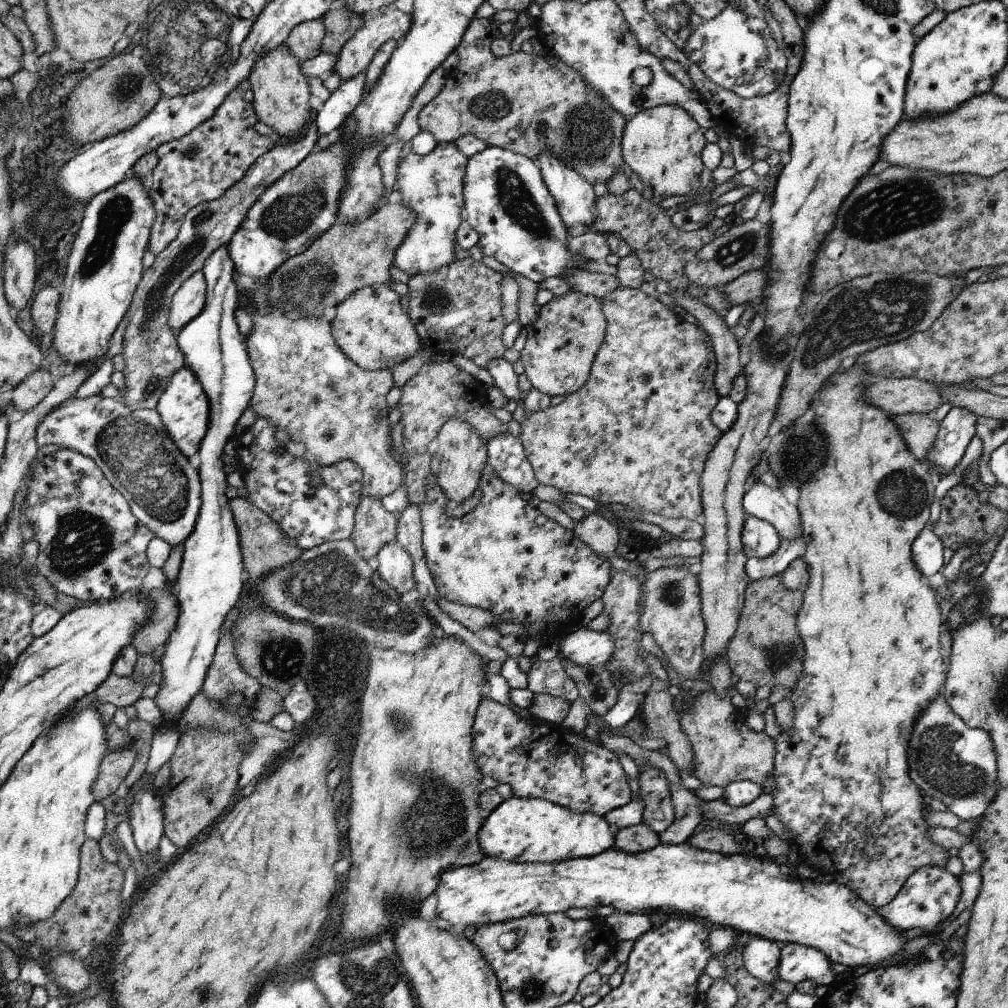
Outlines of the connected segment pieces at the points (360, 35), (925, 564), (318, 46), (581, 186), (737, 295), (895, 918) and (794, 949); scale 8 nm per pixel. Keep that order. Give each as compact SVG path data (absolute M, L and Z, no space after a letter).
M399 9L388 10L365 22L343 52L337 56L333 72L340 76L341 84L366 73L380 46L388 40L404 40L410 28L412 14Z
M926 527L912 544L911 551L918 570L922 570L927 577L940 571L945 565L944 548L940 538Z
M322 20L302 22L292 28L286 40L288 48L300 62L315 58L322 51L322 40L326 36L326 28Z
M548 148L540 152L537 158L537 163L541 167L544 184L554 197L558 207L558 214L564 222L564 228L568 232L579 225L585 228L590 228L596 222L597 208L596 208L596 195L594 195L594 187L588 184L586 178L582 178L575 170L570 170L566 164L562 164Z
M763 268L753 270L726 284L722 292L724 292L724 296L730 302L731 307L739 306L764 296L764 286L768 286L766 282L768 282L766 270Z
M922 866L916 870L900 888L892 902L882 907L874 907L876 912L888 922L888 926L899 931L914 930L919 928L927 936L940 935L944 930L943 924L956 910L960 902L962 887L959 876L950 874L945 868L940 866Z
M788 943L781 950L778 974L780 980L794 984L803 980L813 980L816 985L830 986L836 981L831 966L832 962L824 952L812 946Z

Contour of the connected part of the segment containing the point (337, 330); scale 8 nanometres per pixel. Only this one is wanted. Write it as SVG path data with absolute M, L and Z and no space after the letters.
M386 284L363 287L352 293L346 301L342 301L336 307L336 316L331 321L334 337L339 346L343 349L344 354L352 359L358 366L364 370L386 370L394 368L406 362L408 358L420 354L422 350L422 342L416 332L413 322L410 320L409 314L402 310L400 304L400 295Z

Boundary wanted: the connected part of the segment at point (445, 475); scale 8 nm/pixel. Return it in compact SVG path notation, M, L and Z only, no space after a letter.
M448 420L434 440L436 486L446 494L451 506L460 505L473 496L486 470L487 444L468 422Z

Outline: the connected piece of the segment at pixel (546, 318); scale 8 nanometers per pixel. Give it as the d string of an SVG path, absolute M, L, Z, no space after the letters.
M578 291L566 292L541 306L536 322L527 328L519 347L524 372L532 386L548 396L564 396L580 390L588 378L600 345L604 342L607 320L600 300Z

